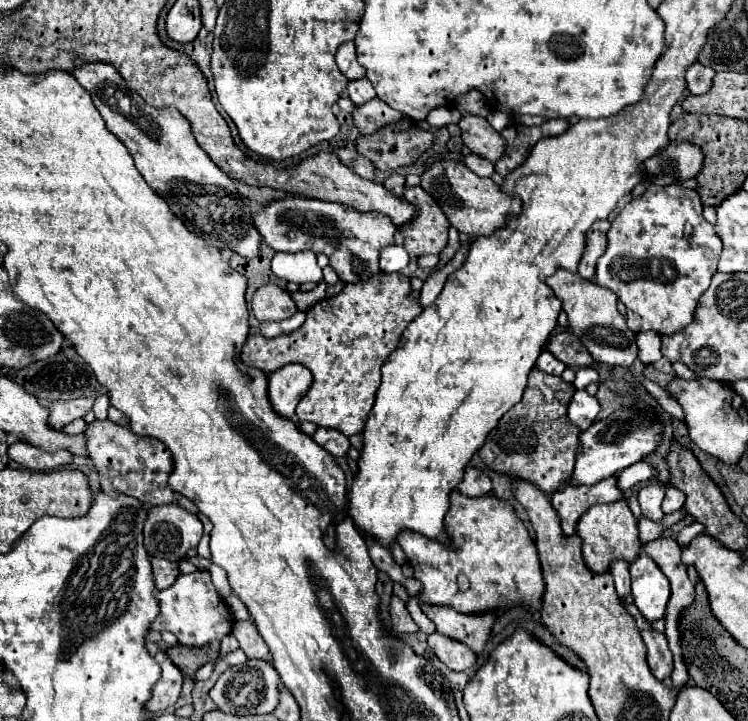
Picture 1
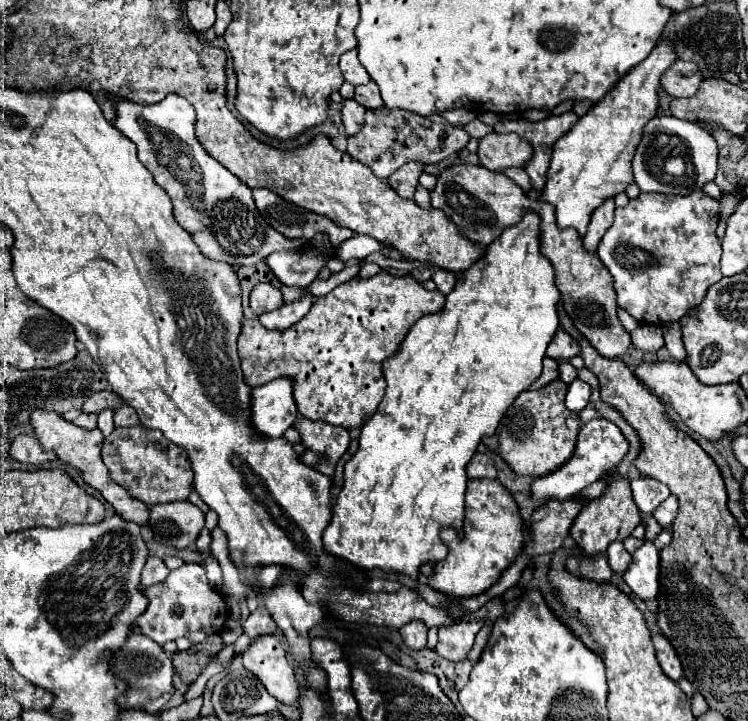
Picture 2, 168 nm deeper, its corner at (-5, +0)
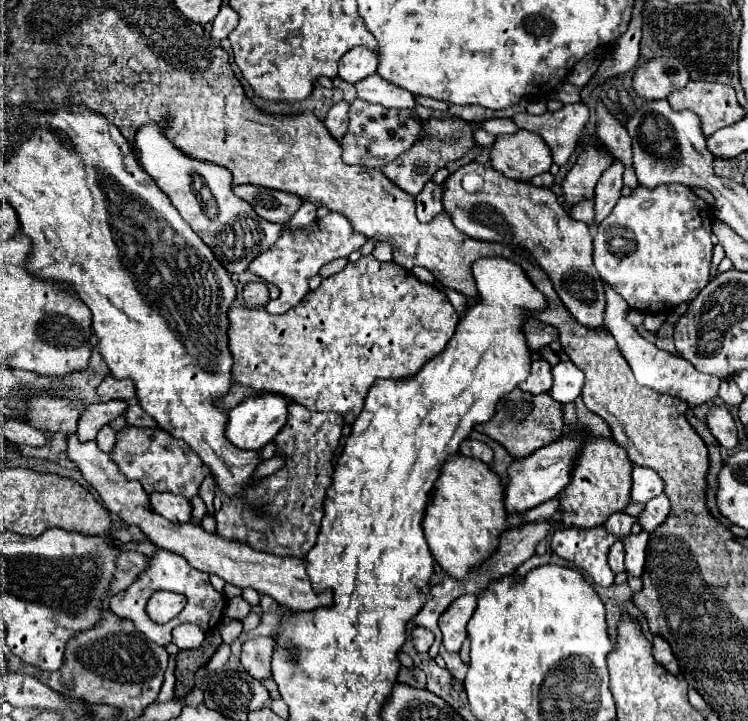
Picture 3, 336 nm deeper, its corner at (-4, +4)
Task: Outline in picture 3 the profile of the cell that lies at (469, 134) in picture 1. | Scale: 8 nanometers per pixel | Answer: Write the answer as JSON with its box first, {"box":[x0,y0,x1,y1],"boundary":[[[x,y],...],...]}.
{"box":[490,129,552,181],"boundary":[[[520,129],[514,135],[498,135],[490,163],[510,179],[530,181],[534,175],[550,171],[552,153],[536,133]]]}

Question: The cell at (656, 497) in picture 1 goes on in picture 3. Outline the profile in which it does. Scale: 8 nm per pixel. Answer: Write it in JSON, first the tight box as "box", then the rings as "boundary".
{"box":[630,465,664,503],"boundary":[[[634,465],[632,469],[632,489],[630,489],[630,499],[638,503],[648,503],[656,495],[664,491],[664,481],[660,475],[648,467]]]}

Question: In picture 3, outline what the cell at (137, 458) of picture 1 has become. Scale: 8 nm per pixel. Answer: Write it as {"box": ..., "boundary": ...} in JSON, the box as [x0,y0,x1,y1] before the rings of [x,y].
{"box":[110,427,206,499],"boundary":[[[124,427],[124,431],[116,435],[116,445],[110,457],[128,479],[140,481],[148,495],[156,491],[168,491],[192,499],[198,495],[198,489],[206,477],[206,465],[202,463],[198,453],[192,451],[192,447],[188,447],[182,439],[172,437],[164,429]]]}

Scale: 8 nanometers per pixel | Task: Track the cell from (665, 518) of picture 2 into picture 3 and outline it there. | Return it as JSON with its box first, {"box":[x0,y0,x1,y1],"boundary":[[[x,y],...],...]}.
{"box":[638,493,670,533],"boundary":[[[662,493],[656,499],[650,499],[646,503],[644,511],[638,515],[638,523],[640,523],[642,531],[650,533],[668,517],[668,513],[670,513],[670,503],[668,503],[668,497]]]}

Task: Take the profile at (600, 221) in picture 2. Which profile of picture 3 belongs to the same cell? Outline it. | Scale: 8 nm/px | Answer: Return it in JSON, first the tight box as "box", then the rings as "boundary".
{"box":[594,161,624,225],"boundary":[[[616,161],[598,179],[598,185],[594,189],[594,195],[596,195],[594,197],[596,199],[596,225],[600,225],[608,217],[608,213],[612,211],[612,207],[620,199],[622,173],[624,173],[624,165],[620,161]]]}

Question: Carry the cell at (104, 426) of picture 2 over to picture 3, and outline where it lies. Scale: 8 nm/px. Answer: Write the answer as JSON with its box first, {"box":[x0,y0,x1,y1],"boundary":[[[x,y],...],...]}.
{"box":[96,425,114,453],"boundary":[[[104,425],[102,429],[100,429],[100,433],[98,433],[98,437],[96,437],[96,443],[98,443],[98,447],[104,451],[104,453],[110,453],[112,451],[112,447],[114,447],[114,431],[112,431],[112,427],[108,427],[108,425]]]}

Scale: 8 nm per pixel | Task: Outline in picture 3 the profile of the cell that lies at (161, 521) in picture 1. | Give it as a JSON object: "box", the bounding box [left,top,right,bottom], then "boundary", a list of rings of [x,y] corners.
{"box":[150,493,192,523],"boundary":[[[152,493],[150,495],[150,503],[152,503],[152,509],[174,521],[174,523],[186,523],[192,519],[192,507],[190,507],[190,501],[180,497],[180,495],[172,495],[172,493]]]}

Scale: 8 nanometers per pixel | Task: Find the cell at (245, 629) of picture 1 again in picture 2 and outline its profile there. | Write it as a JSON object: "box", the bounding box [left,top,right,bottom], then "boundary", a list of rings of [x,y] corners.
{"box":[241,635,301,705],"boundary":[[[259,635],[241,655],[245,669],[257,675],[265,689],[283,705],[295,705],[301,699],[295,669],[287,661],[287,651],[275,635]]]}

